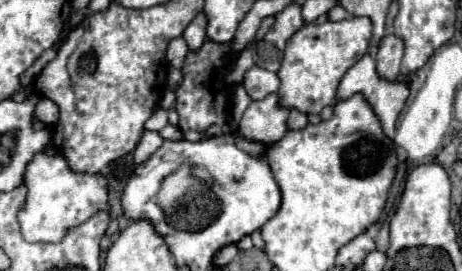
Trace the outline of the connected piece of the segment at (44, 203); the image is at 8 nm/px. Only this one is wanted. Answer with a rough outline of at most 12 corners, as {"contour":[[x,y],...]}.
{"contour":[[37,154],[17,214],[27,242],[61,242],[109,212],[103,174]]}

